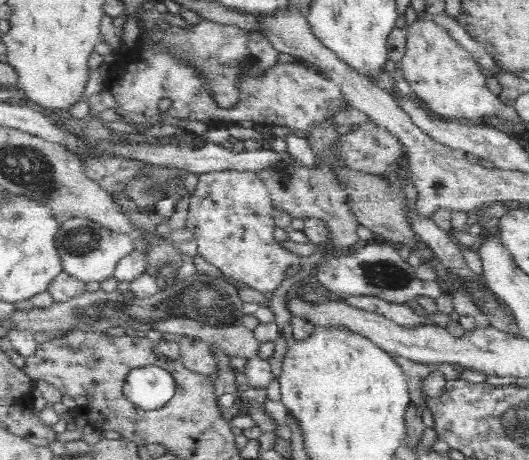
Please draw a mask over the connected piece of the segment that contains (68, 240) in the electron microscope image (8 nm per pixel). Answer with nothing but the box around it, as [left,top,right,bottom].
[53,218,134,282]

